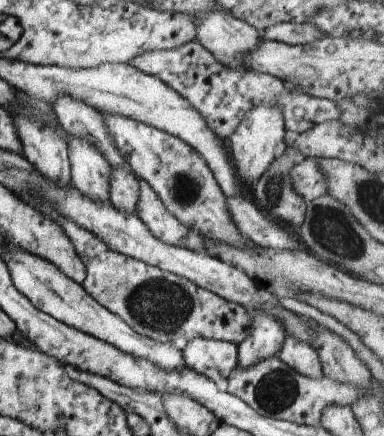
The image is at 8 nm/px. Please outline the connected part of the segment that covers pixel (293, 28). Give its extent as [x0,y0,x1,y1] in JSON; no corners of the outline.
[261,22,325,45]

